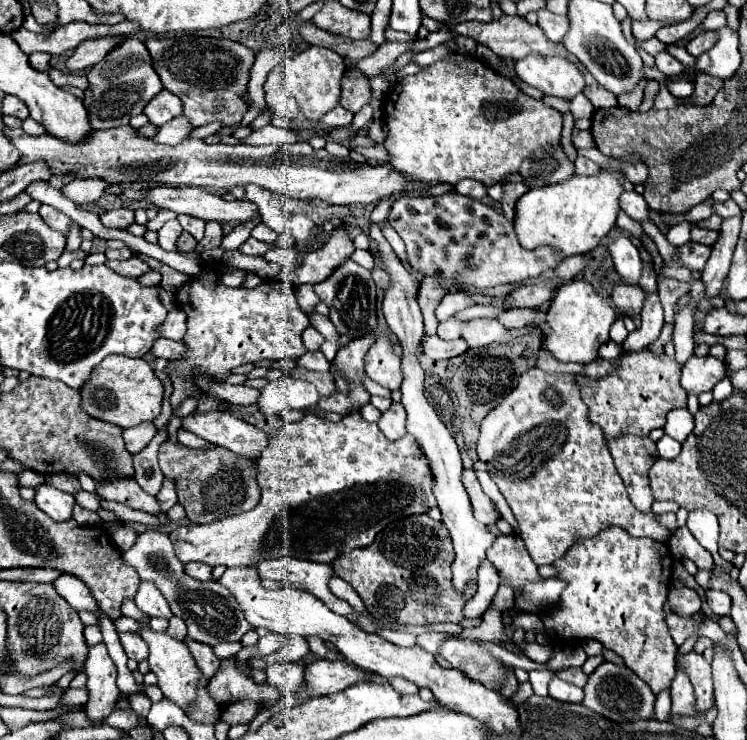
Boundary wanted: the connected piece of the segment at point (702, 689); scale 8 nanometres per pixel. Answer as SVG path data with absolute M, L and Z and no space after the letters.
M690 651L684 657L678 657L678 667L684 667L692 679L694 695L696 695L696 713L706 713L714 707L714 689L712 689L712 669L710 663Z

